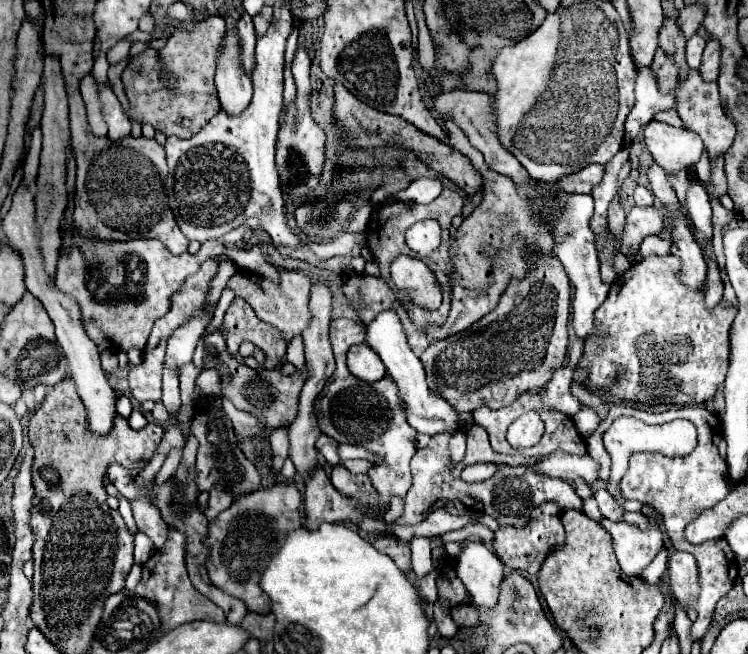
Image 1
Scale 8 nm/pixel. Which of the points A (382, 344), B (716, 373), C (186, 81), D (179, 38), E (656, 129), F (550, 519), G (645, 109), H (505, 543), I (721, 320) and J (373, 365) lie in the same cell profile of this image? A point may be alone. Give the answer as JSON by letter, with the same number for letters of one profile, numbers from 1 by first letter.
{"A":1,"B":2,"C":3,"D":3,"E":4,"F":5,"G":6,"H":5,"I":2,"J":7}

